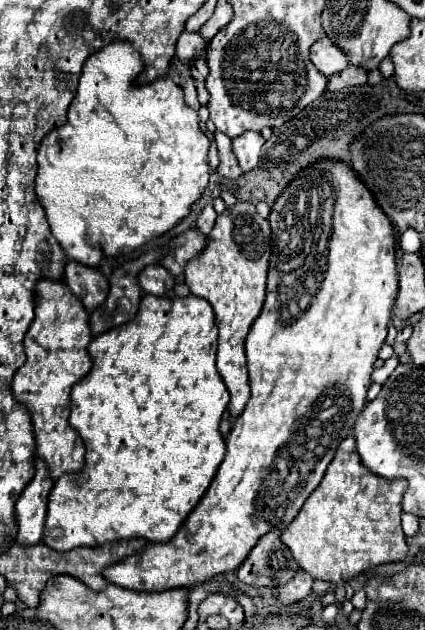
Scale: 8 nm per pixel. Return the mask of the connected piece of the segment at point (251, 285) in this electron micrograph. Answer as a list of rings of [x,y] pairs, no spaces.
[[[237,202],[217,216],[215,228],[207,236],[207,246],[201,254],[193,256],[185,268],[185,284],[191,294],[205,298],[215,312],[215,322],[219,328],[217,346],[217,370],[231,394],[229,414],[235,418],[243,412],[249,400],[249,380],[247,380],[247,358],[245,358],[245,338],[261,314],[265,302],[265,282],[271,256],[271,228],[269,220],[261,218],[253,204]]]

